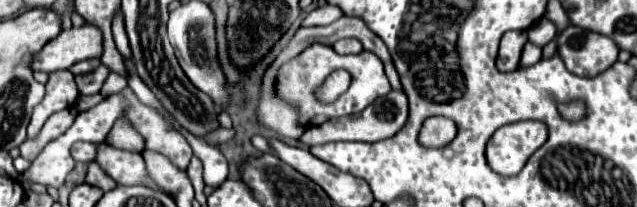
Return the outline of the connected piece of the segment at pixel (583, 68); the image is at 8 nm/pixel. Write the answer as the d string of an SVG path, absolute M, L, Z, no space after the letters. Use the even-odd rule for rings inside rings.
M570 24L568 28L564 28L562 32L558 32L556 36L556 52L562 58L564 66L576 74L576 76L596 76L598 72L606 70L608 66L612 66L618 58L618 48L614 46L614 42L606 36L600 36L596 32L584 30L584 28L576 28L574 24Z

